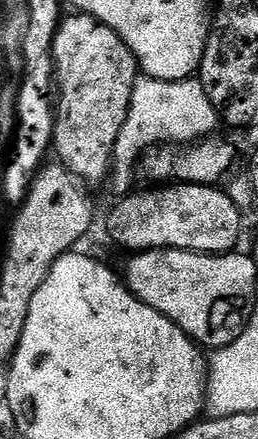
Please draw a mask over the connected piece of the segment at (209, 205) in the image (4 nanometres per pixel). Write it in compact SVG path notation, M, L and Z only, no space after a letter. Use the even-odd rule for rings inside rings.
M171 184L161 190L125 197L111 212L107 232L131 254L183 249L205 255L224 255L238 247L242 211L220 189L205 184Z

